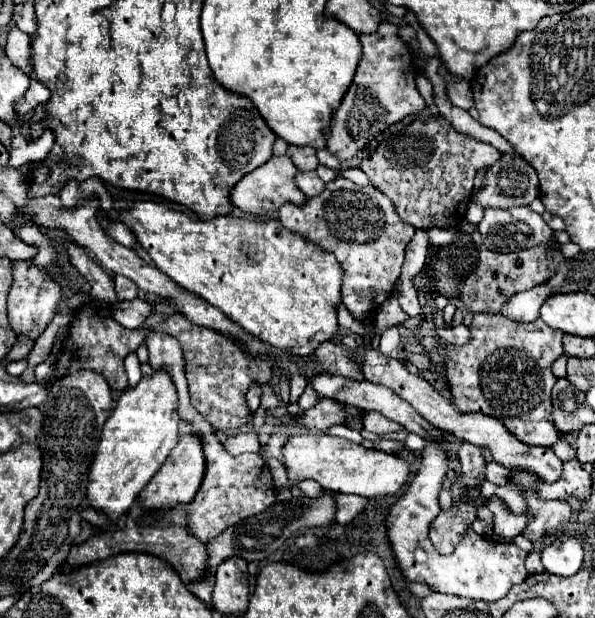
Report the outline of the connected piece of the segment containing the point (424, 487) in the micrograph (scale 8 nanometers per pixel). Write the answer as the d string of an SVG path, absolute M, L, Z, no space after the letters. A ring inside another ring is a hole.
M425 442L425 444L427 446L423 452L419 474L415 476L407 492L393 504L387 516L387 538L391 544L393 556L397 560L397 566L405 580L427 584L433 592L453 594L453 596L463 596L463 598L483 600L483 602L501 600L511 590L511 586L527 578L527 570L525 570L527 552L523 552L515 544L497 542L487 536L479 536L473 530L467 532L467 536L459 542L459 546L451 556L443 556L435 552L429 540L429 526L435 520L435 516L441 512L437 496L447 476L449 460L445 456L445 450L439 448L439 444L431 444L431 442ZM419 548L425 552L425 560L421 562L417 558Z

